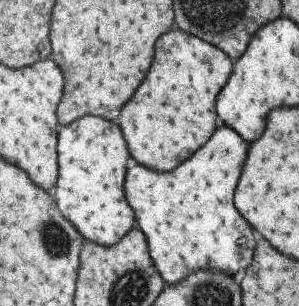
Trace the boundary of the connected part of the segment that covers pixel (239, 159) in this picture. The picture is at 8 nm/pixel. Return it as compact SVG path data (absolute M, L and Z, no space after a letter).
M218 127L204 147L200 147L192 157L188 157L170 173L156 173L140 165L126 170L123 181L124 199L133 211L134 225L144 234L153 266L166 285L177 284L200 270L222 271L224 275L232 275L250 265L254 235L232 205L232 193L246 159L246 149L248 145L232 129Z

